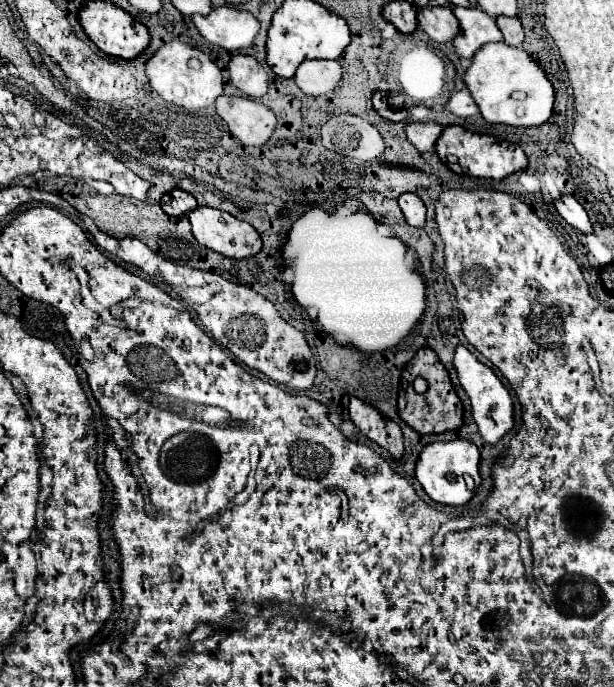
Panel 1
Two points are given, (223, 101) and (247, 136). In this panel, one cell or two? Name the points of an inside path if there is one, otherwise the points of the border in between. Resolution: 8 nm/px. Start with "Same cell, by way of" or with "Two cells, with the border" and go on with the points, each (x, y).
Same cell, by way of (231, 113)

